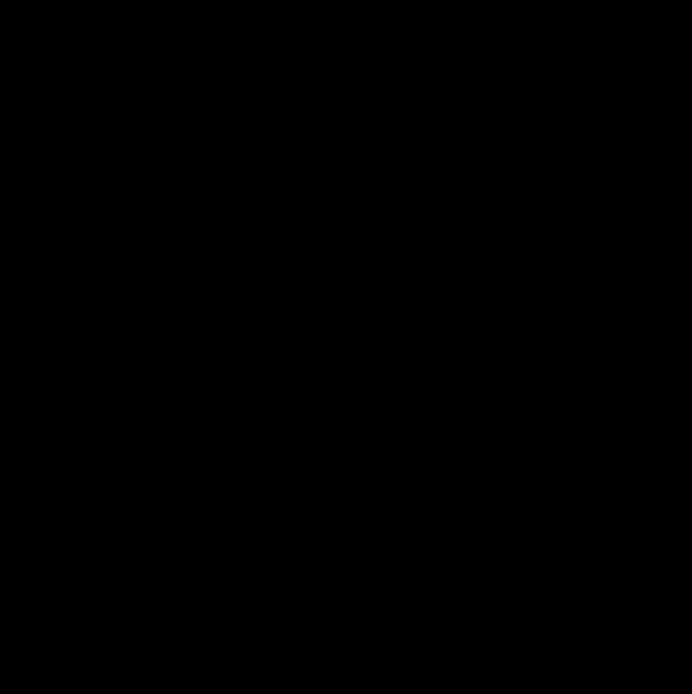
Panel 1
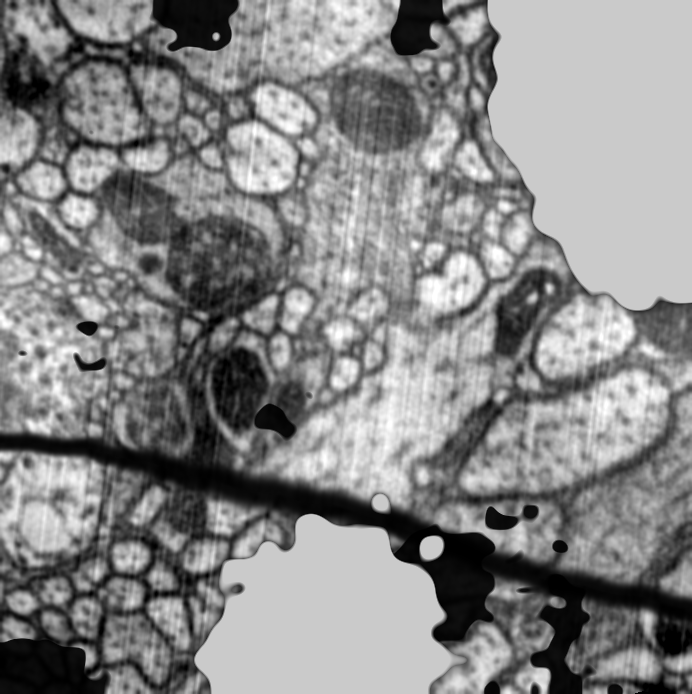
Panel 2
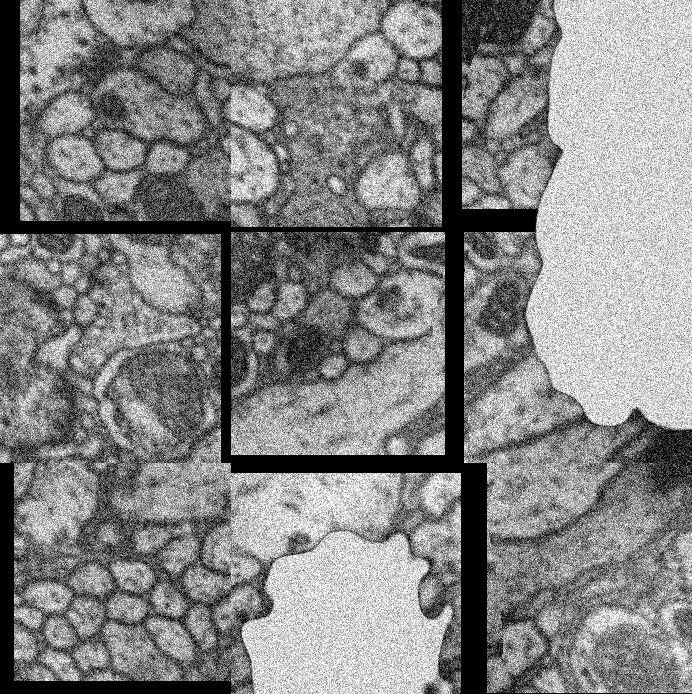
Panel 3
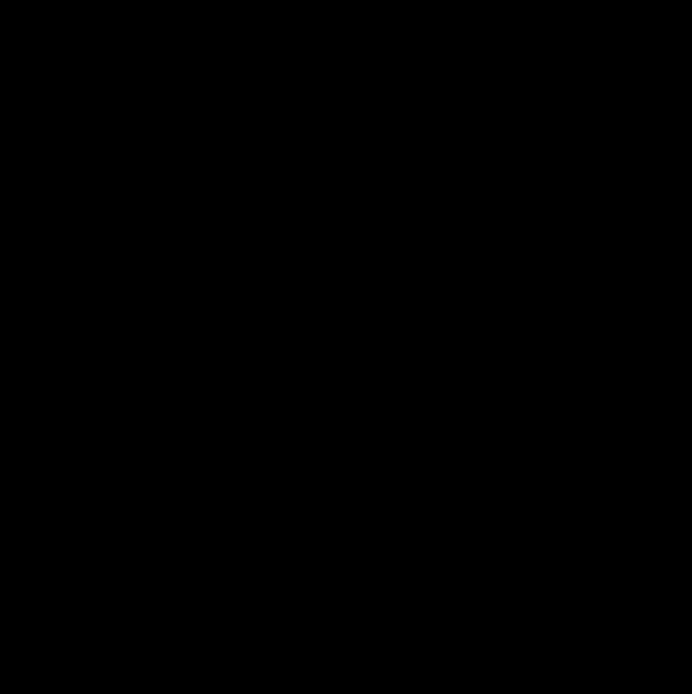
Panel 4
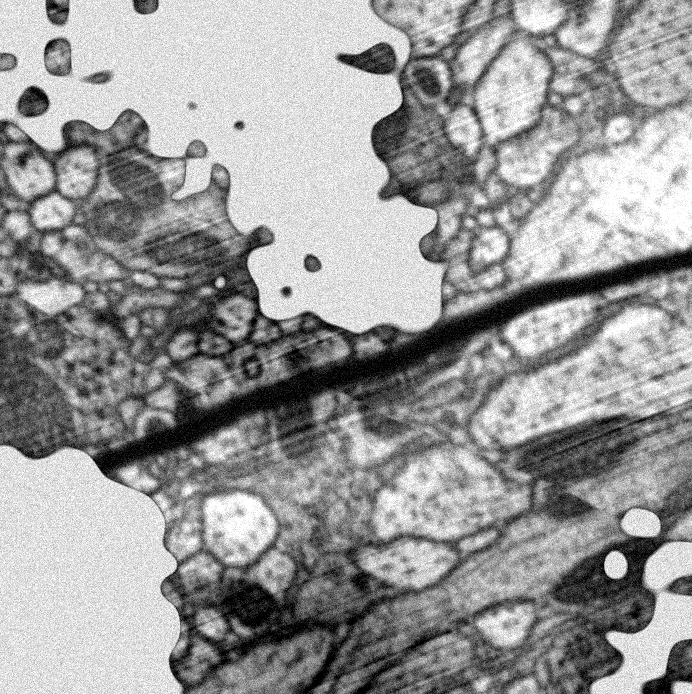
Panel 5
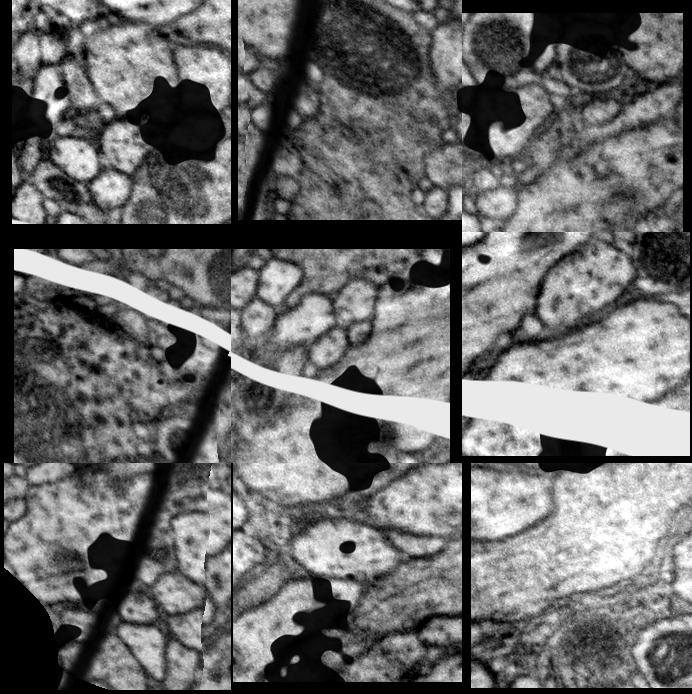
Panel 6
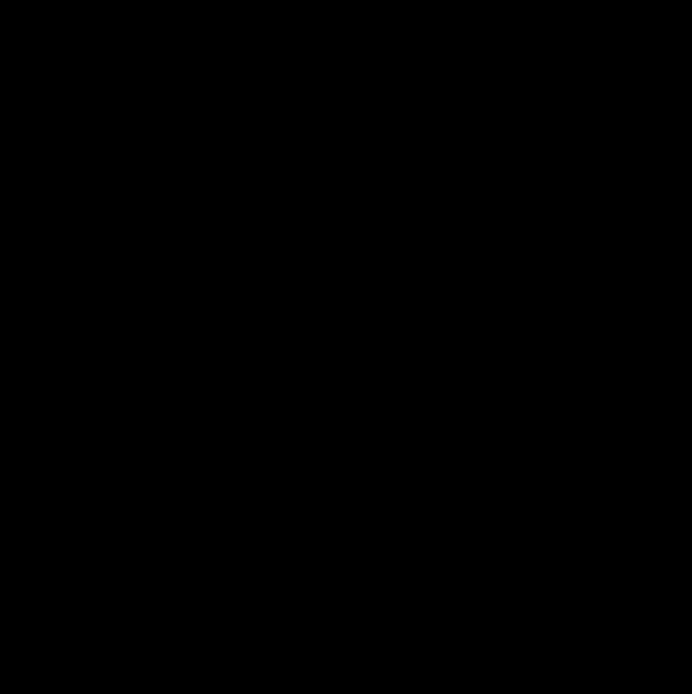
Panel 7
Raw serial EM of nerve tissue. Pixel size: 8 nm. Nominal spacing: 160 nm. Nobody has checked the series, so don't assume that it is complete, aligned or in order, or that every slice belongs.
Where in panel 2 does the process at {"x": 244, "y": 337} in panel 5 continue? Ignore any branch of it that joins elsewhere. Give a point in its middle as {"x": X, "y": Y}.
{"x": 263, "y": 316}

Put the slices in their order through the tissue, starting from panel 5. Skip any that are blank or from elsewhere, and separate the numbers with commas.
5, 6, 2, 3

